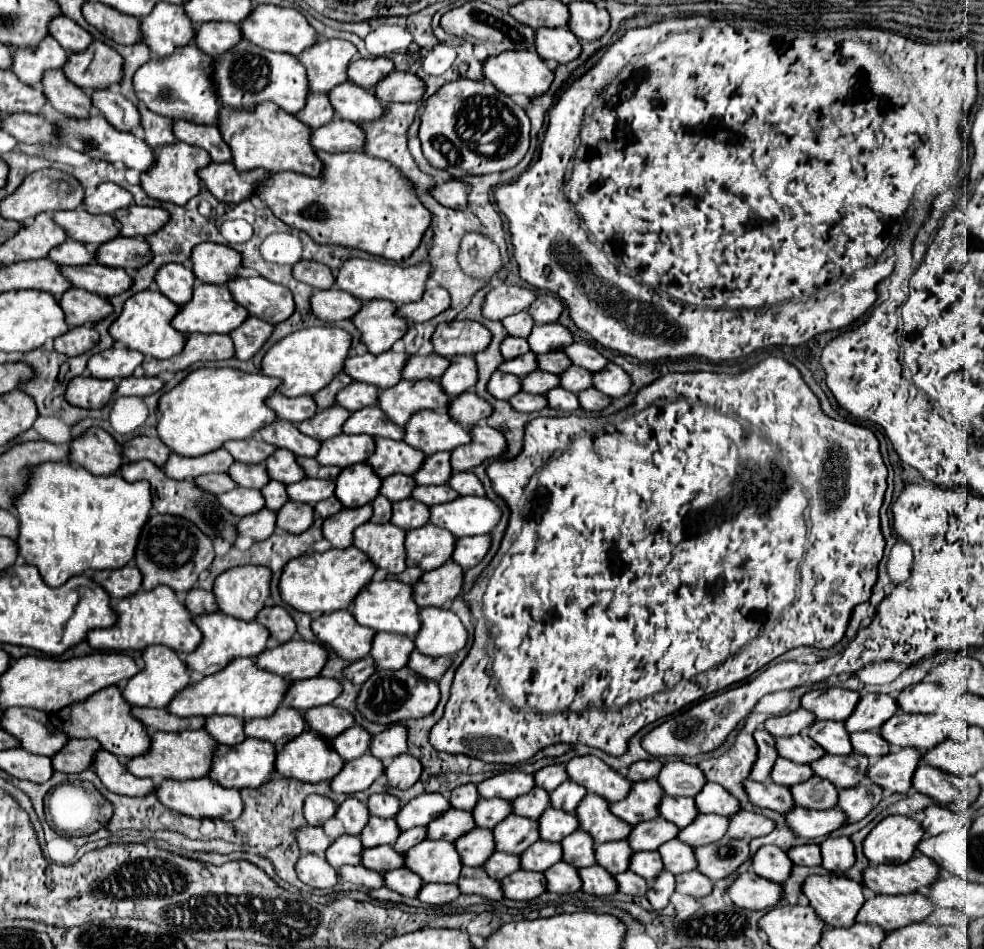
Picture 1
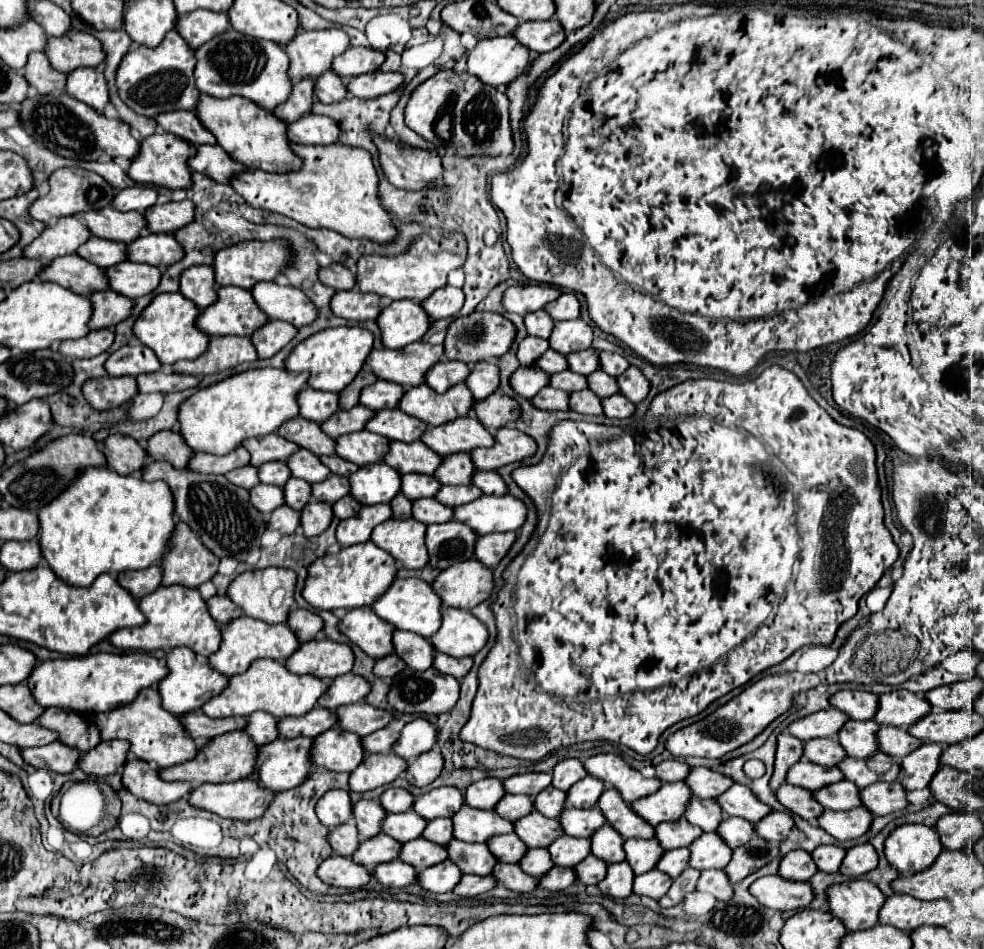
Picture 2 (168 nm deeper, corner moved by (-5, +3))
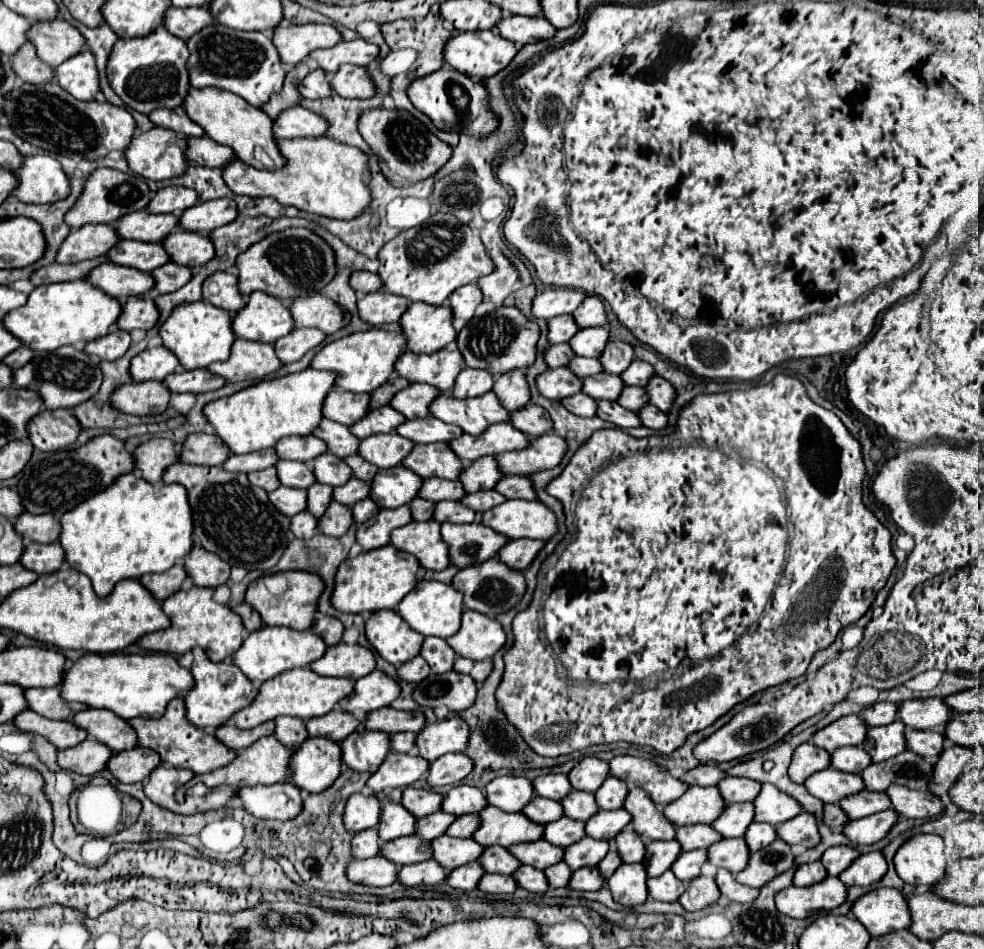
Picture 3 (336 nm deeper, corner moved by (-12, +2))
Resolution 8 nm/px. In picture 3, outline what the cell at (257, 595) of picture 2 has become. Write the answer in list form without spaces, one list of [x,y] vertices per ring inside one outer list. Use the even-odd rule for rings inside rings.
[[[291,570],[291,572],[283,572],[281,574],[285,580],[287,580],[287,592],[283,594],[273,594],[269,588],[267,588],[267,578],[269,576],[261,576],[257,580],[253,580],[247,588],[247,594],[245,594],[245,602],[255,608],[263,620],[263,624],[269,624],[269,626],[287,626],[287,628],[293,628],[293,630],[307,630],[311,628],[313,624],[313,612],[315,612],[315,604],[317,604],[317,598],[321,594],[321,578],[317,574],[311,574],[311,572],[301,572],[301,570]]]

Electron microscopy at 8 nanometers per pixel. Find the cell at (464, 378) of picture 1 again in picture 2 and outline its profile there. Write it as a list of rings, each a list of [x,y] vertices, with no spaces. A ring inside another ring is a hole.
[[[482,361],[478,365],[470,365],[470,377],[466,379],[468,389],[474,393],[476,401],[484,401],[488,395],[492,395],[500,387],[500,371],[490,361]]]

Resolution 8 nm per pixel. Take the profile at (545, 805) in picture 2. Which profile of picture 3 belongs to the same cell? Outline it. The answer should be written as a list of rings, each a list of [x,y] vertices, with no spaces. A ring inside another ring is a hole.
[[[571,790],[565,798],[561,798],[561,806],[563,806],[565,816],[573,820],[581,820],[581,822],[587,822],[599,810],[593,800],[593,794],[579,792],[579,790]]]

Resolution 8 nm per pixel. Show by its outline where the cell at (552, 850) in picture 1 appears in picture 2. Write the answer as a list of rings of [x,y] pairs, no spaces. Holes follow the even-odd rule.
[[[562,835],[548,847],[548,851],[554,857],[556,865],[576,867],[580,861],[584,861],[590,855],[590,839]]]

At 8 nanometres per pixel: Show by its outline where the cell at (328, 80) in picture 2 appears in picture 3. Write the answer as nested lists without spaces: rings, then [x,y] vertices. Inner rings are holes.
[[[315,70],[299,84],[299,92],[303,98],[315,100],[315,98],[327,98],[329,94],[333,94],[333,88],[329,86],[327,74],[323,70]]]

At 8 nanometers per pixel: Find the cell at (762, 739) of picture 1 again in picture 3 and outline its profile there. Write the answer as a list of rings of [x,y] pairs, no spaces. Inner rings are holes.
[[[809,742],[797,746],[797,750],[793,752],[791,764],[789,764],[789,778],[797,784],[805,782],[807,776],[811,776],[813,772],[819,772],[823,768],[829,768],[829,752],[821,750]]]

